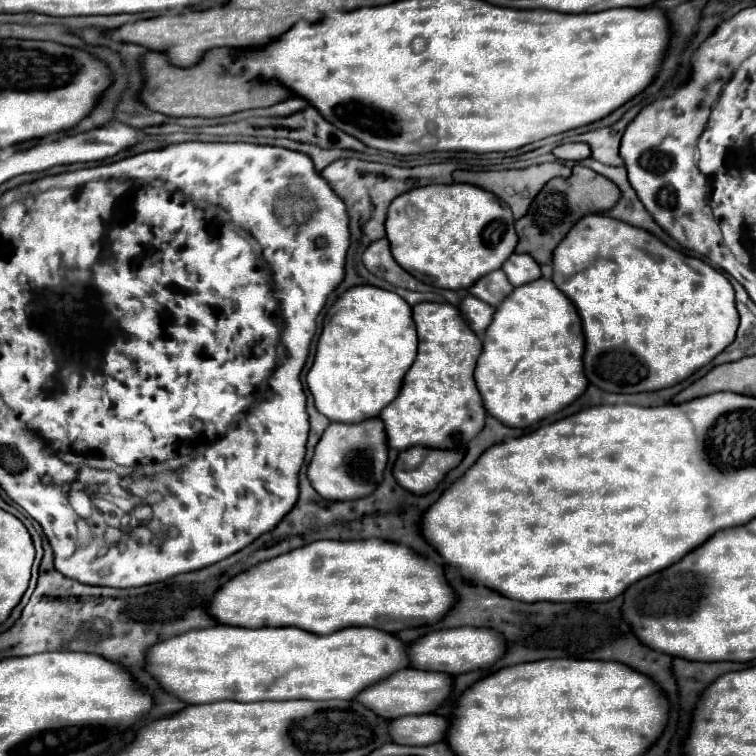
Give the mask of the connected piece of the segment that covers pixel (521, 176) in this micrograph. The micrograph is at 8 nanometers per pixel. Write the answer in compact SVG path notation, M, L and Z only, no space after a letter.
M550 162L550 164L538 164L538 166L530 166L524 170L504 170L504 172L468 172L468 170L458 170L454 172L454 182L468 182L474 184L478 188L484 188L492 194L496 194L498 198L502 198L514 212L514 218L522 218L528 212L530 202L534 200L534 196L542 190L542 186L556 178L556 176L570 176L572 170L560 162Z

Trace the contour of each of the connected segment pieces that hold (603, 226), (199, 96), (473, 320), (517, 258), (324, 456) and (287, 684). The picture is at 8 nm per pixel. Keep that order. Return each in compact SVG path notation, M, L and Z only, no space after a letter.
M584 216L578 220L572 230L566 234L566 238L556 246L554 250L554 276L552 282L558 290L562 290L572 304L576 306L580 318L582 318L582 330L586 338L586 352L584 352L584 374L590 384L598 386L606 392L618 392L618 394L634 394L634 392L648 392L648 390L662 390L668 386L674 386L682 380L686 380L690 374L694 374L698 368L708 364L714 356L718 356L728 344L734 342L736 330L738 330L738 310L734 304L734 288L726 280L724 274L708 266L706 262L686 256L678 250L668 248L660 238L650 234L648 230L630 226L622 220L610 218L610 216Z
M216 48L204 56L204 60L190 68L178 68L170 64L164 52L150 52L142 60L142 70L146 76L146 84L140 92L140 98L148 104L150 110L162 112L166 116L202 116L202 118L220 118L234 112L242 112L248 108L268 108L278 102L294 96L284 84L278 80L262 80L252 78L246 80L242 74L232 76L230 70L222 64L228 58L234 58L238 48Z
M470 294L460 302L458 308L460 308L462 318L468 322L468 326L470 326L478 336L484 336L484 330L486 330L488 324L492 322L494 308L488 306L486 302L480 302L478 298L474 298L474 296L470 296Z
M512 254L508 262L504 262L502 270L508 276L508 282L512 282L512 286L528 284L540 278L540 266L528 254Z
M368 418L358 424L330 422L320 442L314 448L314 458L308 464L308 480L324 500L358 500L370 496L382 482L388 462L388 444L380 418Z
M212 626L204 630L192 630L176 638L160 642L148 650L148 670L154 678L174 696L188 704L208 704L218 700L236 702L256 702L256 700L354 700L368 686L378 684L390 674L410 668L408 644L390 632L352 626L332 632L328 636L318 636L294 626L284 628L242 628L242 626Z

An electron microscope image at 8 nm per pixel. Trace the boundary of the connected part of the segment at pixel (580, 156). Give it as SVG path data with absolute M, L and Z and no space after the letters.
M562 144L554 148L554 154L560 160L586 160L588 156L592 156L592 150L588 144Z

